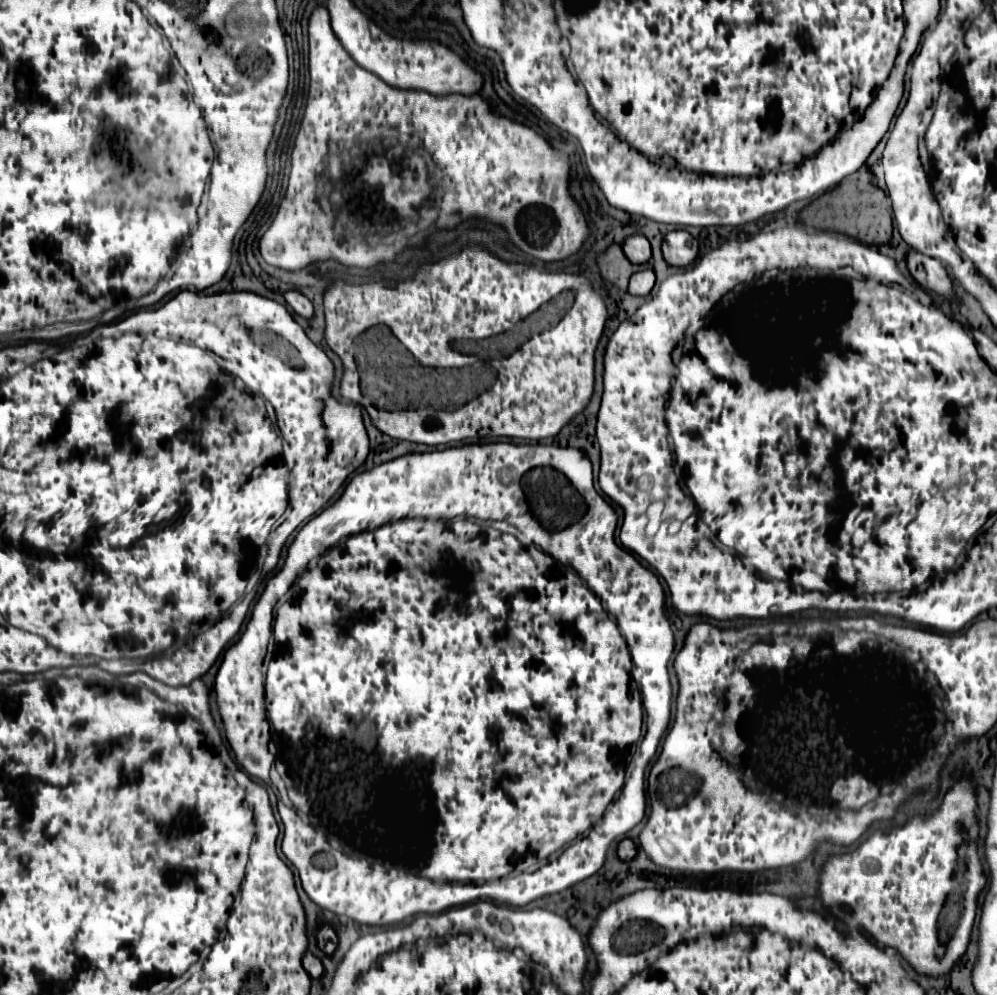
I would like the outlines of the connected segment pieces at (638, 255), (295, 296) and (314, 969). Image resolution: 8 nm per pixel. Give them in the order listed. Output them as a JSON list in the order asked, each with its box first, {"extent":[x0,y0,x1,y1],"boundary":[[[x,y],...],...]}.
[{"extent":[622,234,650,264],"boundary":[[[644,234],[628,236],[622,244],[622,250],[634,264],[646,264],[650,260],[650,242]]]},{"extent":[284,290,314,318],"boundary":[[[288,290],[288,292],[284,292],[284,300],[286,300],[288,306],[290,306],[296,314],[300,314],[302,318],[312,318],[312,312],[314,312],[312,302],[310,302],[304,294],[300,294],[298,290]]]},{"extent":[302,952,324,978],"boundary":[[[306,952],[304,958],[302,958],[302,964],[304,964],[304,970],[312,976],[312,978],[320,978],[320,974],[324,972],[322,968],[322,962],[312,954],[312,952]]]}]

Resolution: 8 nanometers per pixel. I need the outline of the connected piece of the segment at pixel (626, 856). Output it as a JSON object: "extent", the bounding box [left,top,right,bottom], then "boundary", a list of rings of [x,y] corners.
{"extent":[618,838,636,860],"boundary":[[[624,838],[620,844],[618,844],[618,856],[622,860],[632,860],[636,856],[636,844],[630,840],[630,838]]]}

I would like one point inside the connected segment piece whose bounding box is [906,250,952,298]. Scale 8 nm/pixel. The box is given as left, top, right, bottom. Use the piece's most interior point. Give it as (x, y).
(929, 273)

